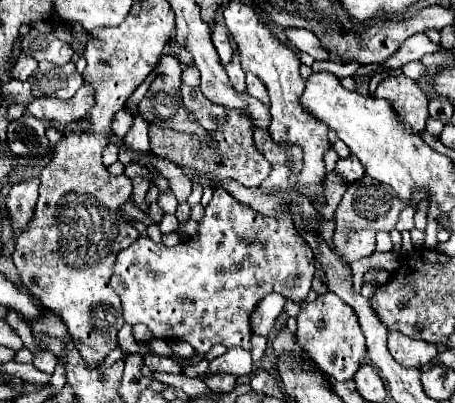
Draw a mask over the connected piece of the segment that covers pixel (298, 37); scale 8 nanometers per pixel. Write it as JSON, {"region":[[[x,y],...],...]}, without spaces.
{"region":[[[286,28],[284,32],[286,40],[290,46],[294,46],[300,52],[310,54],[314,60],[328,60],[326,50],[320,46],[318,38],[310,32],[310,30],[302,30],[302,28]]]}

